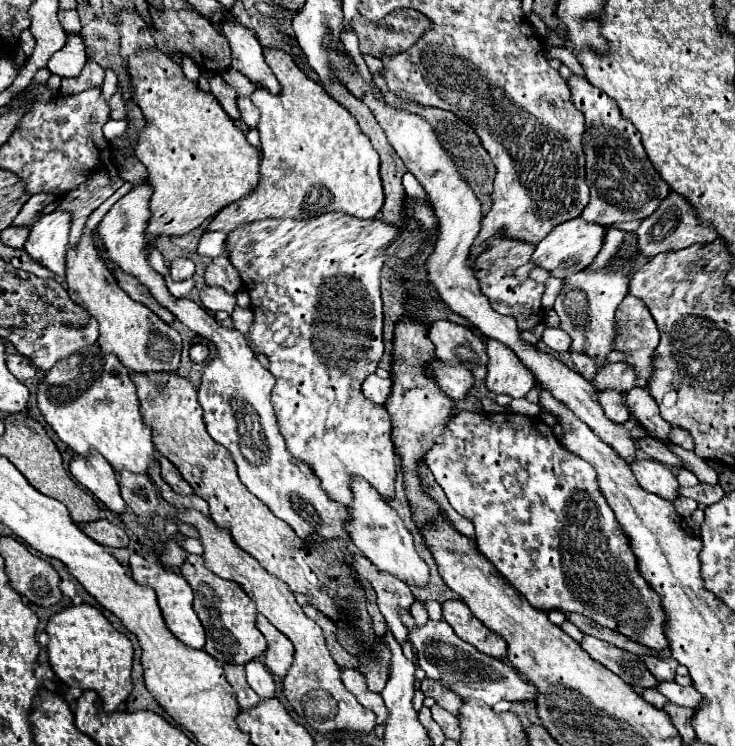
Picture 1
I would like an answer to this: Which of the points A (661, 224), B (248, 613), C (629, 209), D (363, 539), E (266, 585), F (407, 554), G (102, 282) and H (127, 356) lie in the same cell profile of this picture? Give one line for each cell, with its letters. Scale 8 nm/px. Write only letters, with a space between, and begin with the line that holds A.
A
B
C
D F
E
G H

